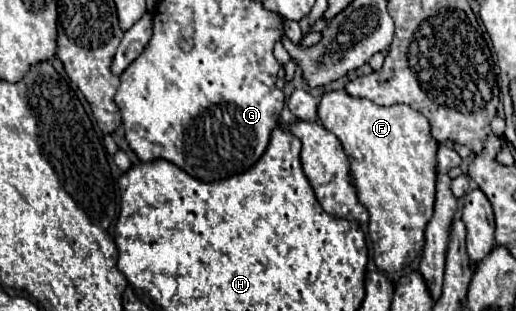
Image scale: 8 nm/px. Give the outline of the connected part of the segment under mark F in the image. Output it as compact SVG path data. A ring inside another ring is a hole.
M329 91L321 97L317 107L317 121L323 123L339 141L349 159L351 181L357 199L369 211L369 237L373 241L375 265L385 273L405 269L423 249L423 229L433 215L435 177L437 177L437 141L429 133L429 121L409 105L381 107L369 99L351 97L347 91Z

